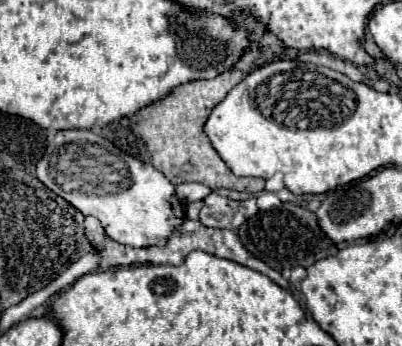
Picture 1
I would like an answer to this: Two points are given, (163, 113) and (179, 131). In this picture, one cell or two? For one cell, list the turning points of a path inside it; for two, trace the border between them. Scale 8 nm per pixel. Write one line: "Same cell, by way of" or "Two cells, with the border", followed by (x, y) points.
Same cell, by way of (174, 119)

